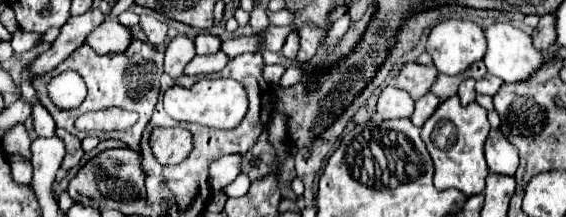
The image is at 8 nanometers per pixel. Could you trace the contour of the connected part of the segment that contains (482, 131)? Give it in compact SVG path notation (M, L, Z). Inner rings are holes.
M451 96L443 100L441 106L436 109L432 116L425 122L421 129L421 138L426 143L427 150L435 164L435 188L447 190L457 188L465 196L479 194L485 188L485 176L489 174L483 146L489 134L489 122L487 122L487 110L479 106L477 102L471 102L467 106L461 106L459 96ZM442 120L454 123L457 128L457 138L453 142L433 142L431 133L435 126Z

